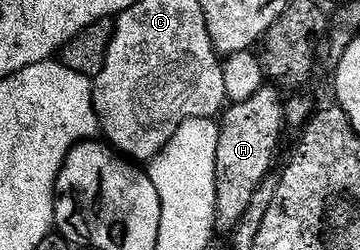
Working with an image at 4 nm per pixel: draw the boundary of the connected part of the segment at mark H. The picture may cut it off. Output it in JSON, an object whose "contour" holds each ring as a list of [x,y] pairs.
{"contour":[[[272,84],[261,87],[251,100],[234,102],[220,115],[219,148],[215,152],[215,226],[218,231],[232,231],[247,212],[251,196],[274,169],[273,157],[285,125],[285,102],[282,91]]]}

